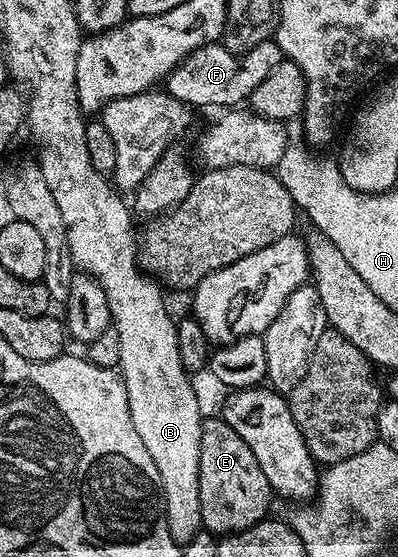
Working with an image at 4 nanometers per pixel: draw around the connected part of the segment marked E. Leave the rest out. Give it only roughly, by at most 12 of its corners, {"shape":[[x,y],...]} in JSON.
{"shape":[[207,417],[200,516],[215,536],[263,521],[272,491],[240,432]]}

